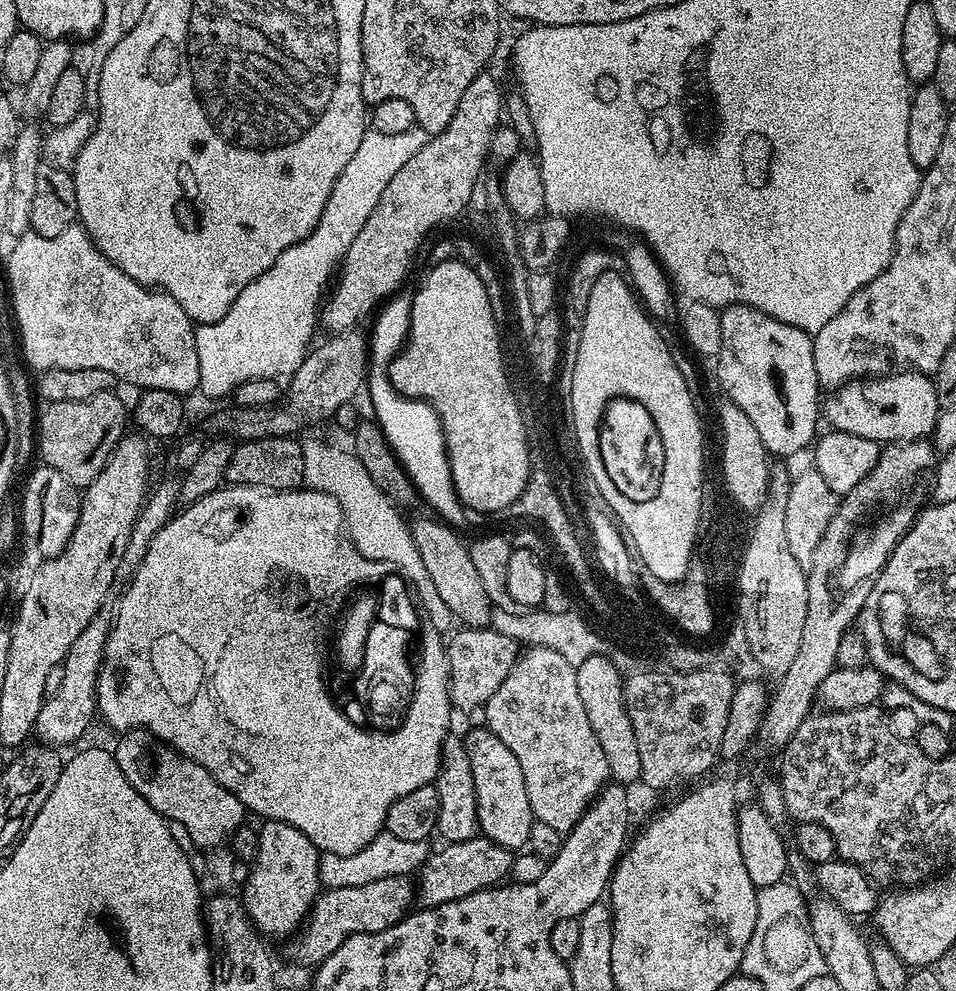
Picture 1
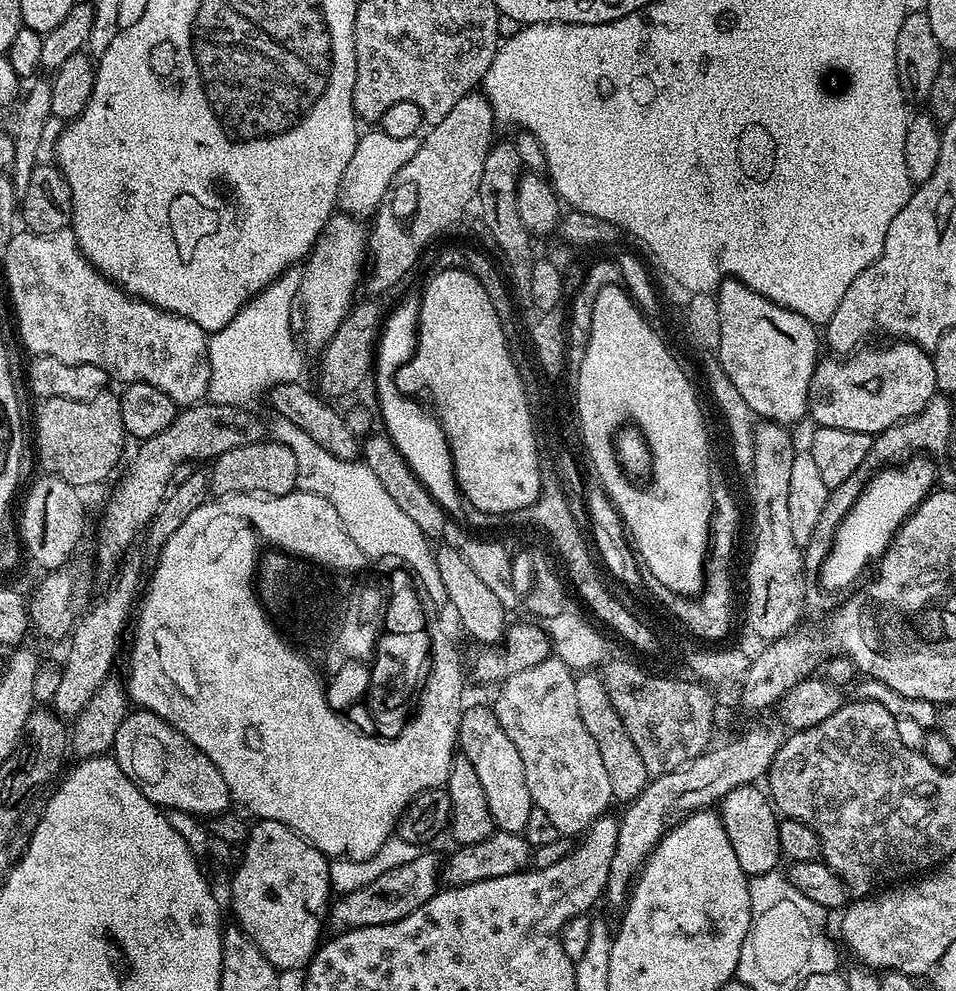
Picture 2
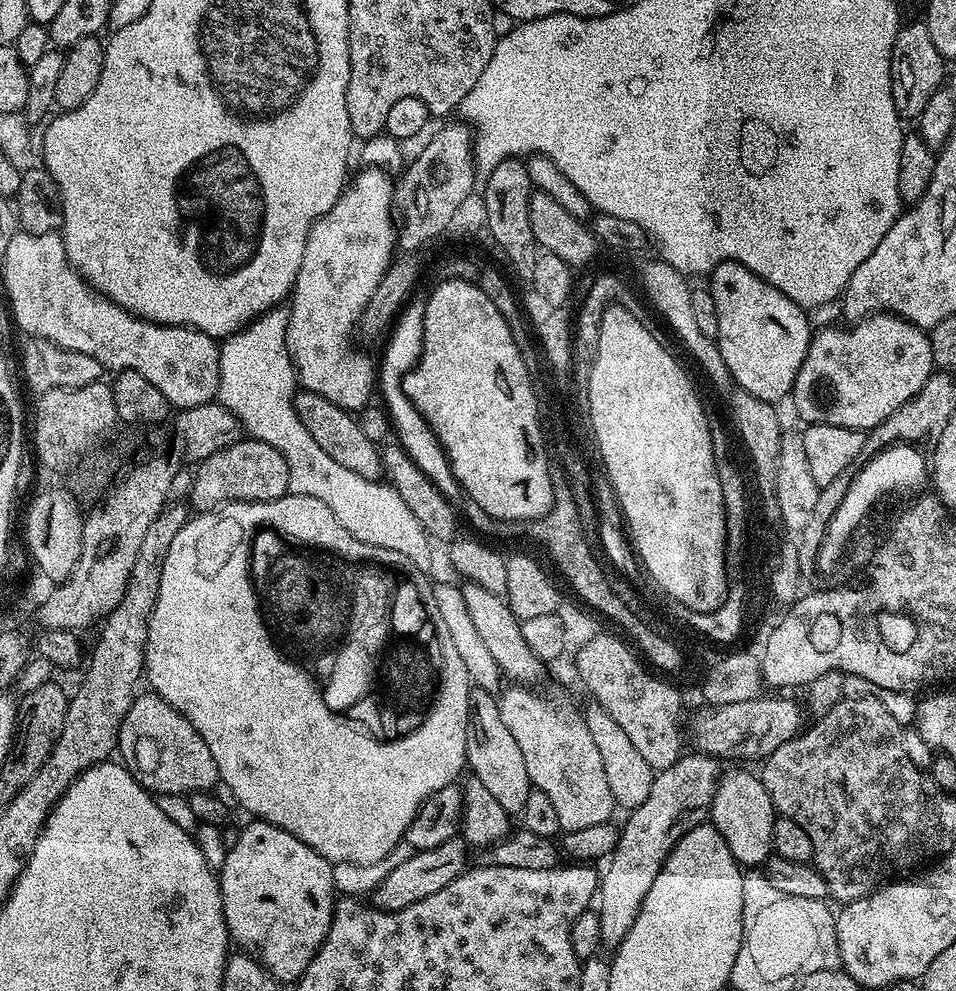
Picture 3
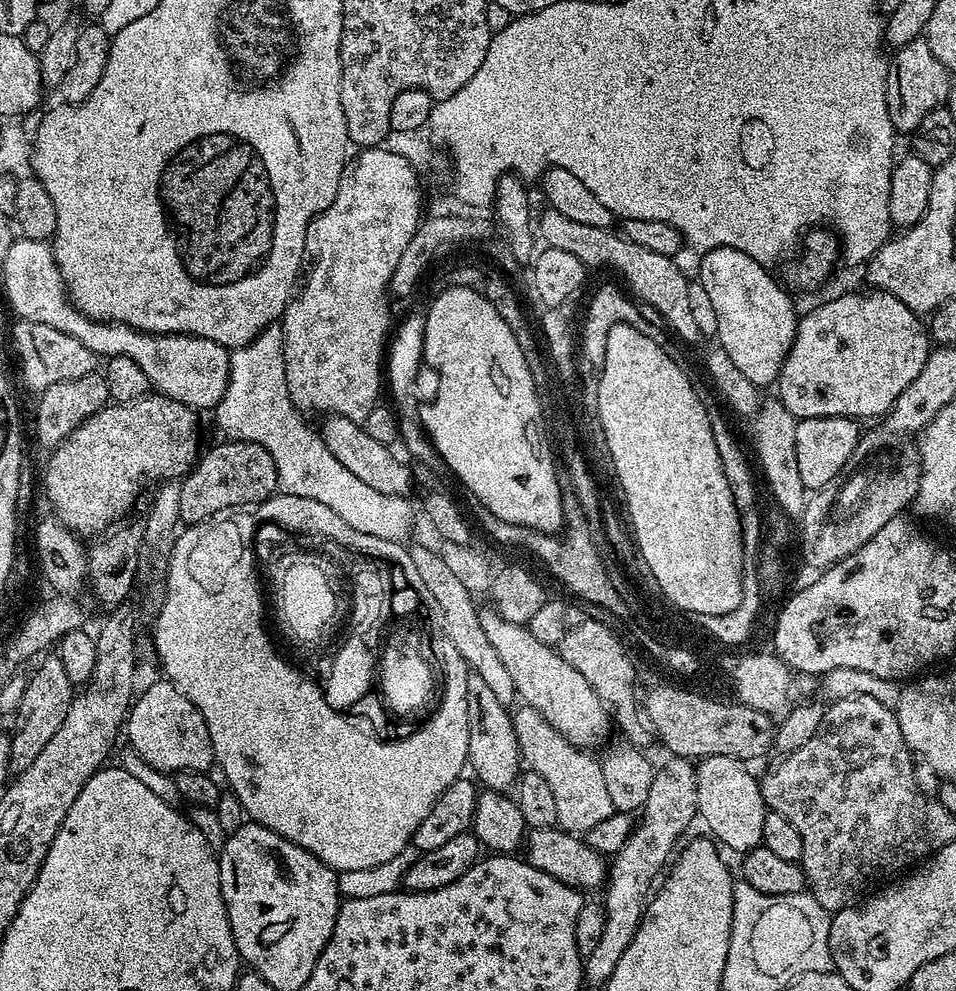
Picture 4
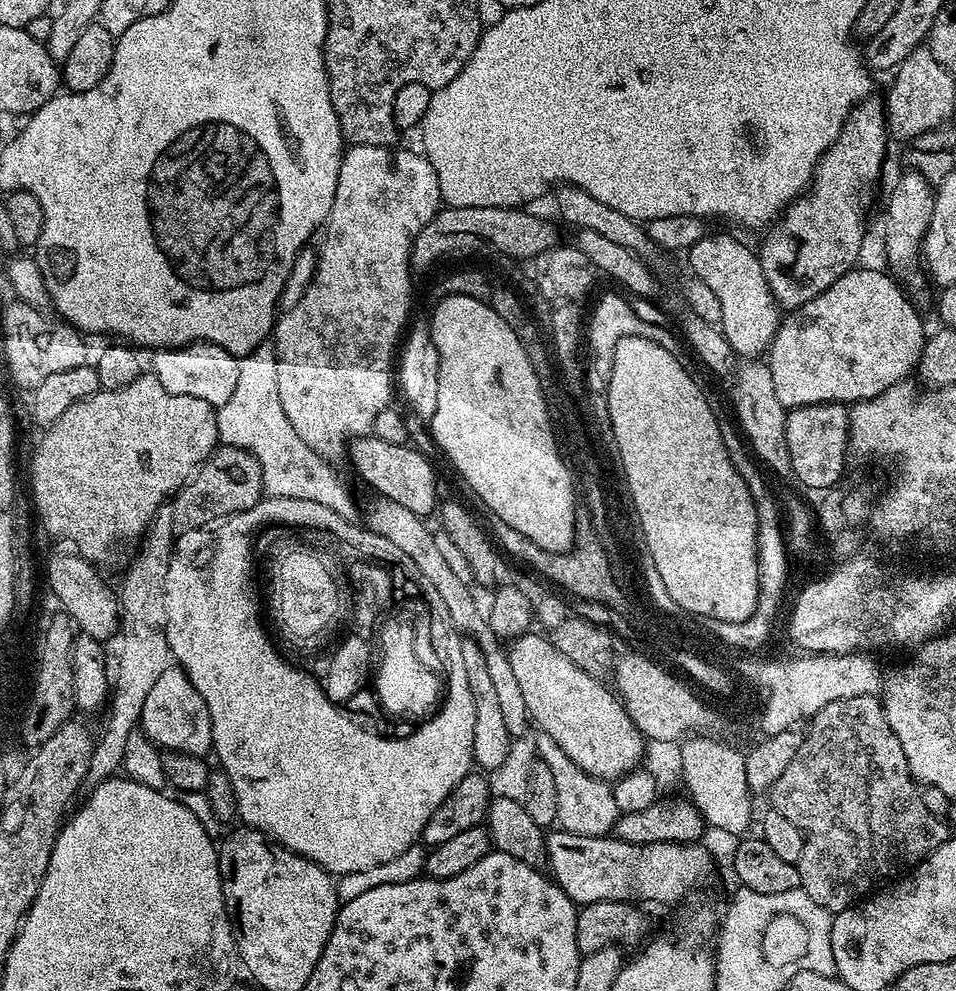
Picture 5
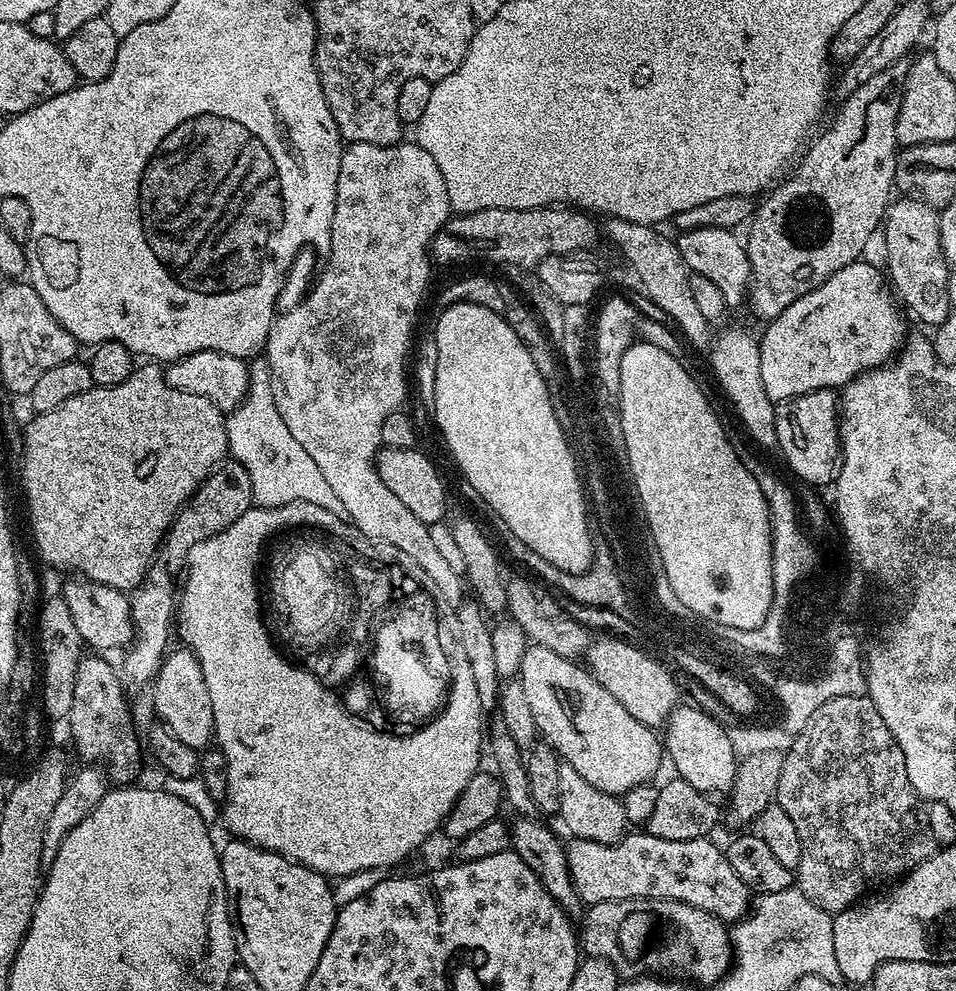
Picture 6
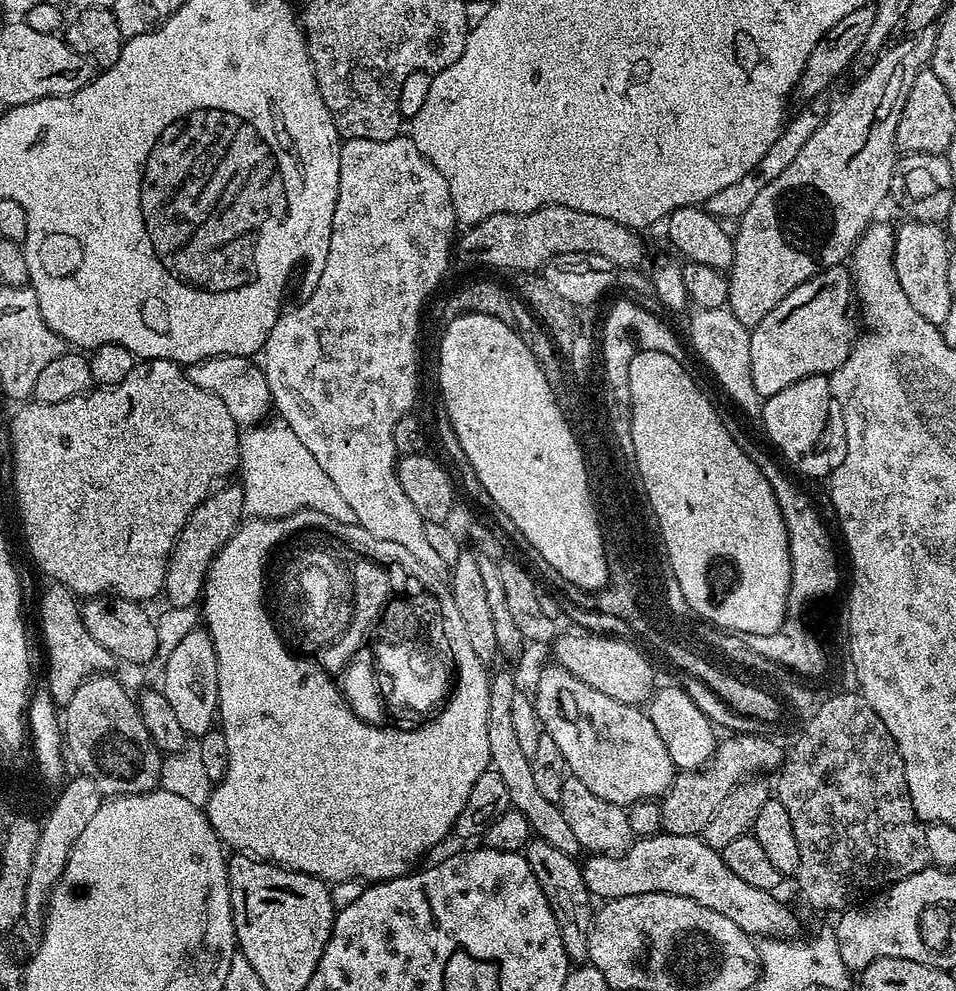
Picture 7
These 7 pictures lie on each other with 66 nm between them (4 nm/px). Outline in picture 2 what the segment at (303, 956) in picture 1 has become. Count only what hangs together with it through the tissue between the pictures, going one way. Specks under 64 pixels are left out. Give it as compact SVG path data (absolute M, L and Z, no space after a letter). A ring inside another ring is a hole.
M421 850L418 858L414 858L413 861L394 866L394 870L386 870L386 874L374 878L374 882L369 882L367 886L337 895L330 904L331 927L333 924L336 932L345 932L351 928L398 922L398 918L406 918L406 914L414 914L418 906L430 902L432 895L438 891L442 864L441 861L436 861L434 853L427 851Z

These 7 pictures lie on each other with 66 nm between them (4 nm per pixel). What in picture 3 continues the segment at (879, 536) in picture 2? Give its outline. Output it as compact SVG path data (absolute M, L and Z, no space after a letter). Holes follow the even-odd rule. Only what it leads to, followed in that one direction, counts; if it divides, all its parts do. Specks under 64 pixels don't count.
M908 442L893 444L884 448L866 464L857 469L854 479L851 480L850 489L842 498L841 505L834 512L834 517L827 526L827 532L819 546L819 553L815 559L817 571L822 574L830 574L834 570L834 564L845 557L851 540L862 528L864 518L880 499L890 494L915 493L930 474L930 468L926 456L916 450L915 445Z

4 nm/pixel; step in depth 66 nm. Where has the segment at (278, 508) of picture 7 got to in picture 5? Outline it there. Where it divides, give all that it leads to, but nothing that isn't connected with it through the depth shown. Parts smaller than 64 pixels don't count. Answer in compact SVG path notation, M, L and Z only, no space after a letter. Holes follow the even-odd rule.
M271 343L259 344L250 354L239 357L238 386L234 386L234 394L230 394L230 402L226 402L216 409L216 421L218 422L219 443L230 448L241 448L254 458L262 466L262 482L264 491L270 496L282 498L307 498L310 502L318 502L326 506L342 518L355 521L356 504L352 501L352 492L340 481L340 476L335 472L333 465L324 457L318 455L302 438L298 438L294 426L290 426L290 418L286 418L286 410L282 410L282 401L278 399L278 362L276 350Z

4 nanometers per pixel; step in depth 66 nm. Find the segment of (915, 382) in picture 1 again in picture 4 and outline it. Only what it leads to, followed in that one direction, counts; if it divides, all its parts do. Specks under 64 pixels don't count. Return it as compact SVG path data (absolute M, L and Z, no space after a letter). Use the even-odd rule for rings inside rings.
M867 290L868 292L848 292L845 296L836 296L833 300L828 300L825 304L820 304L817 308L812 308L808 313L799 317L796 325L796 337L788 351L788 357L784 360L784 365L780 371L780 379L778 381L778 399L781 404L786 406L786 410L791 416L797 420L805 420L806 418L834 418L835 416L849 416L852 420L866 422L871 416L877 418L883 417L891 412L896 404L896 399L901 396L908 386L916 378L918 374L922 374L922 368L926 366L926 360L930 351L930 332L917 313L911 312L904 303L898 298L894 298L894 294L882 292L879 290Z

